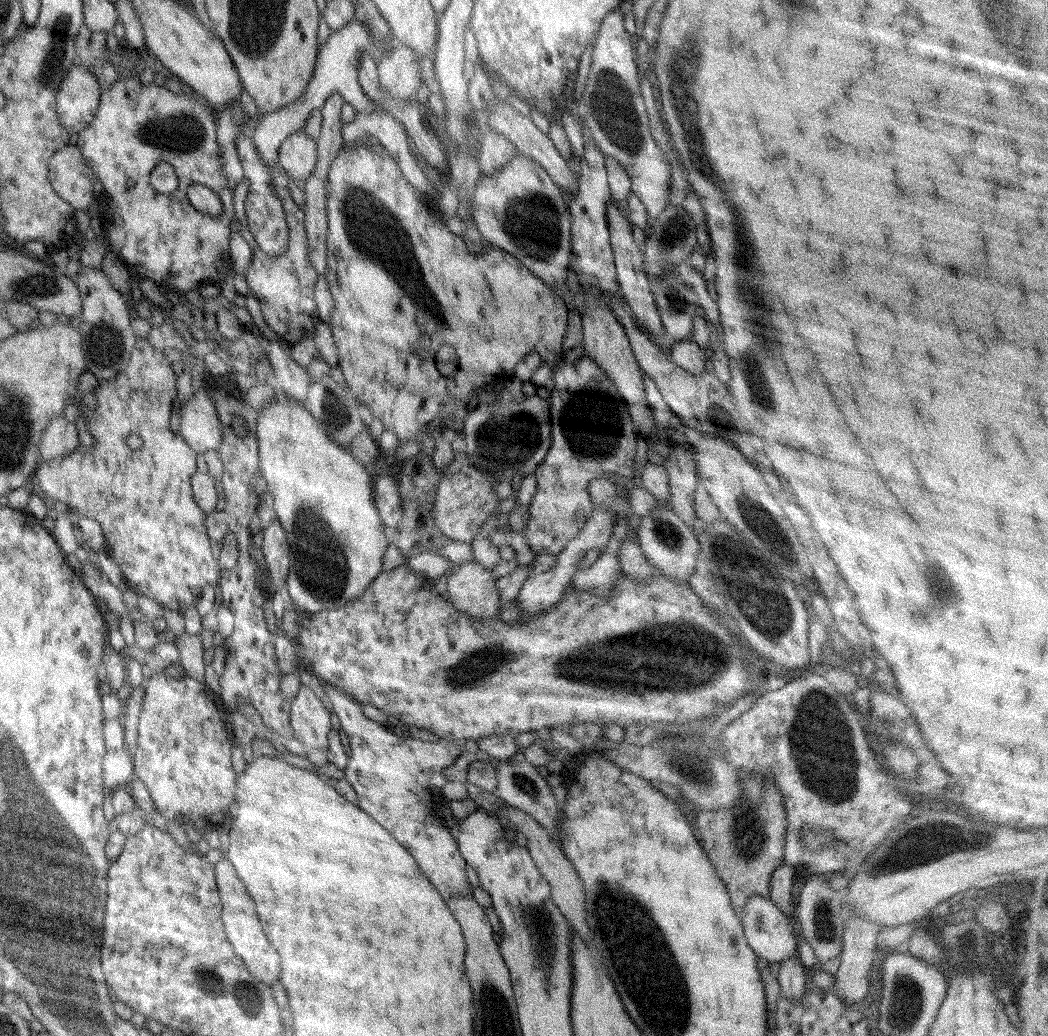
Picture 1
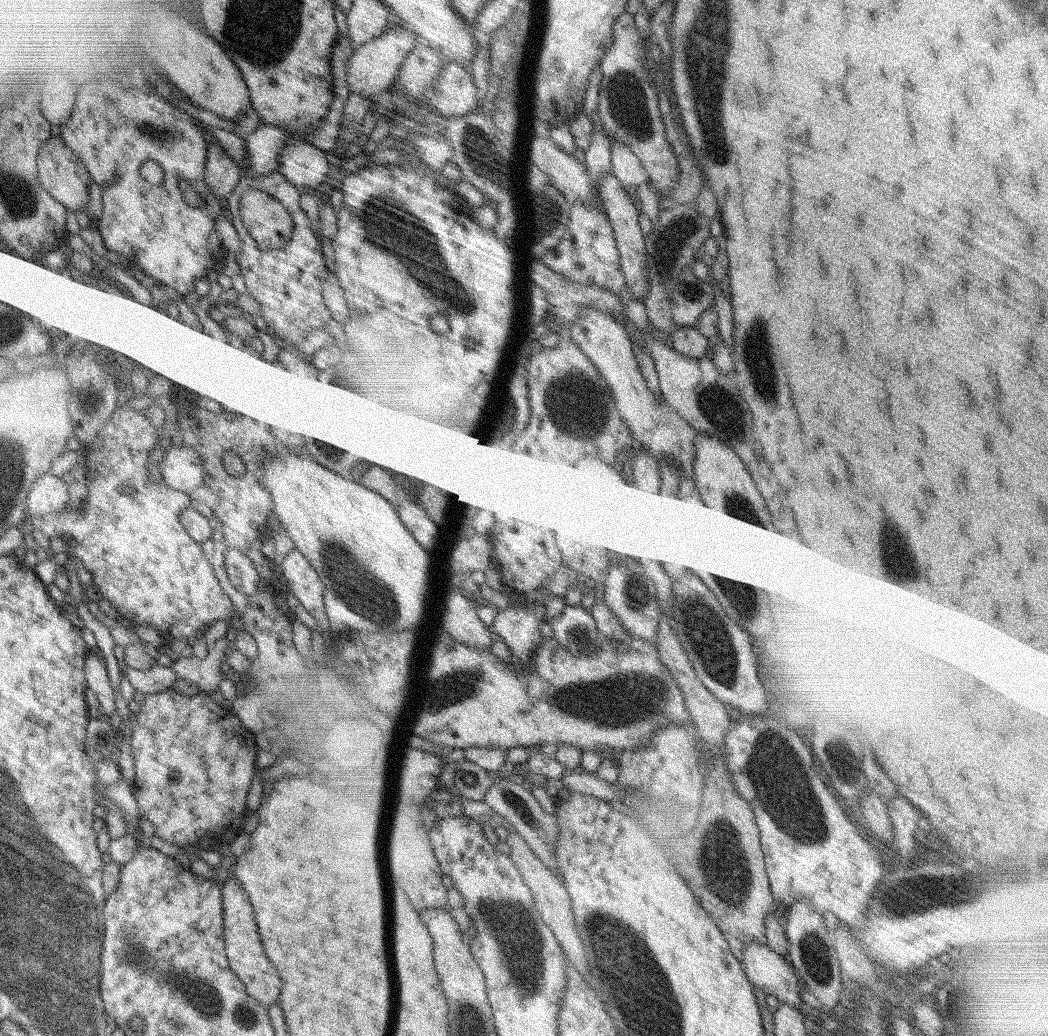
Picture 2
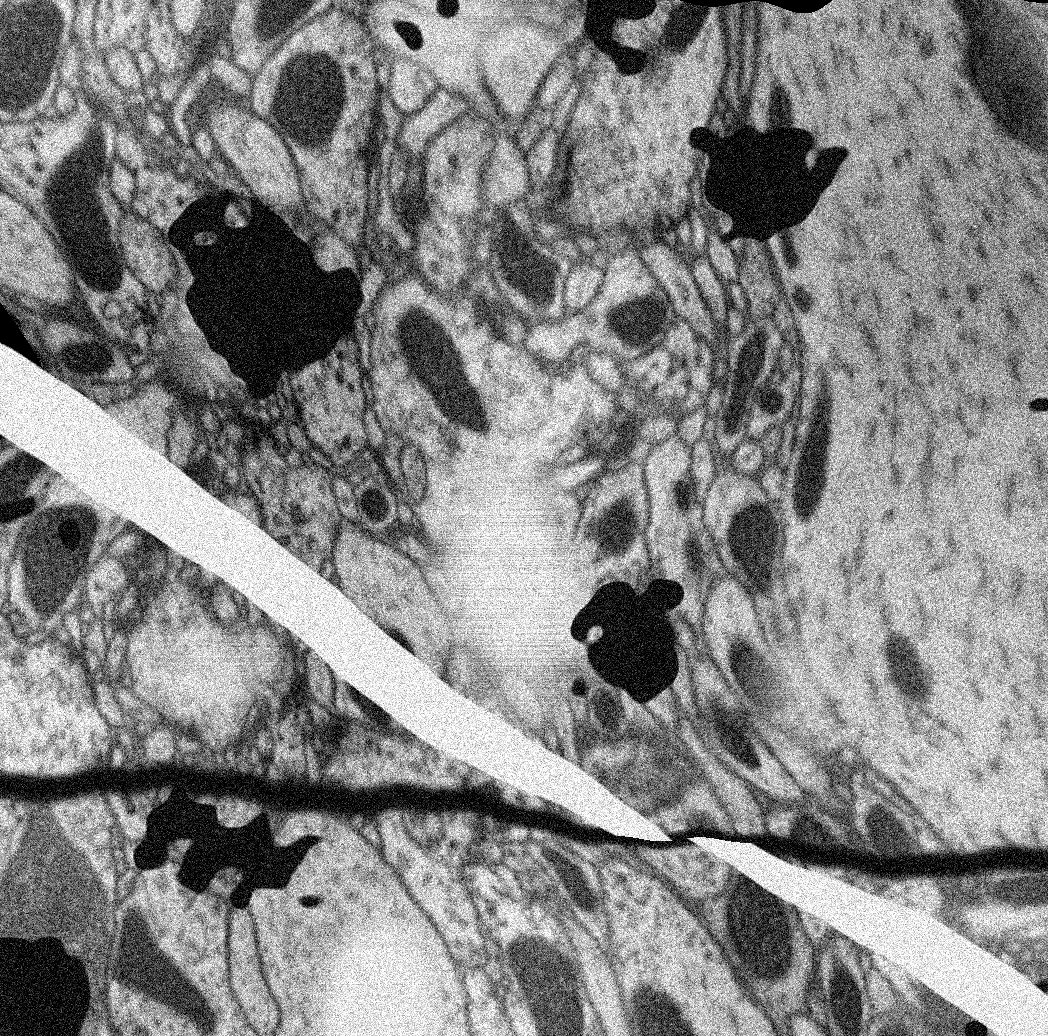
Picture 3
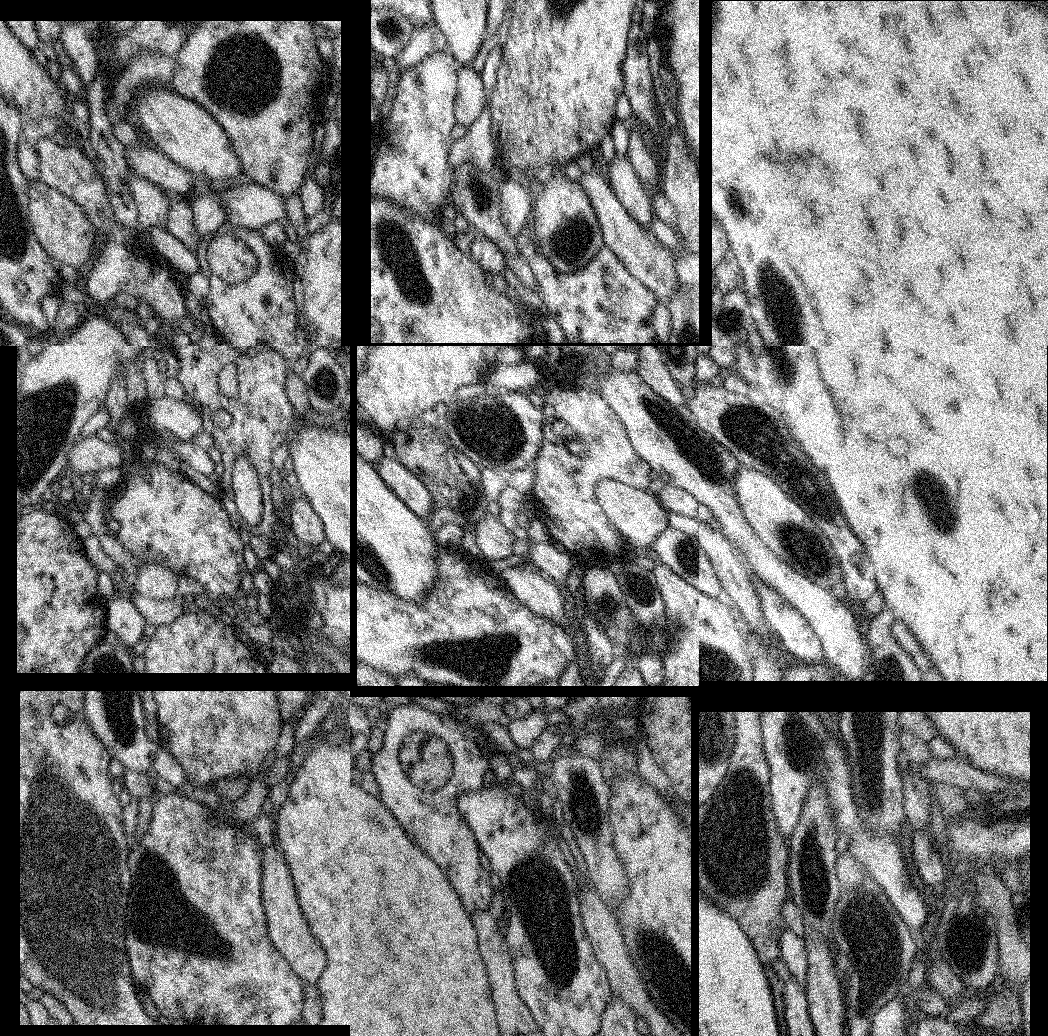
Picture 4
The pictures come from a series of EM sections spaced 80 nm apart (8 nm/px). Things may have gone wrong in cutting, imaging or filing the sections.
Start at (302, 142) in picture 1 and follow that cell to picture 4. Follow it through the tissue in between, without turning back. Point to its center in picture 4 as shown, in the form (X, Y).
(248, 206)

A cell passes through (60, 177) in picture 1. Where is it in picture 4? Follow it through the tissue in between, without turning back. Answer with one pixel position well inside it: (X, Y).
(62, 227)

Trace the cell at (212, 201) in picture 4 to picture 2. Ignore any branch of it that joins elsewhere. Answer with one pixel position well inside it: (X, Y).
(264, 145)

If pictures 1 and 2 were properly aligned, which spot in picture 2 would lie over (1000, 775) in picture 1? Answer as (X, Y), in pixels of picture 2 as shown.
(962, 816)

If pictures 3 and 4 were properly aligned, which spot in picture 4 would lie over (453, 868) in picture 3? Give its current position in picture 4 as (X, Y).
(459, 802)

